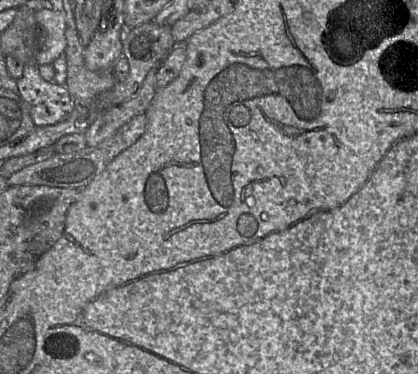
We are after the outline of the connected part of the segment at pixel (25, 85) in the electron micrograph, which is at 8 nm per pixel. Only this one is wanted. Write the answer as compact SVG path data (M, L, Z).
M28 63L23 67L22 76L17 80L18 94L28 103L35 126L48 126L65 120L74 109L74 100L65 85L47 82L39 73L36 63Z

